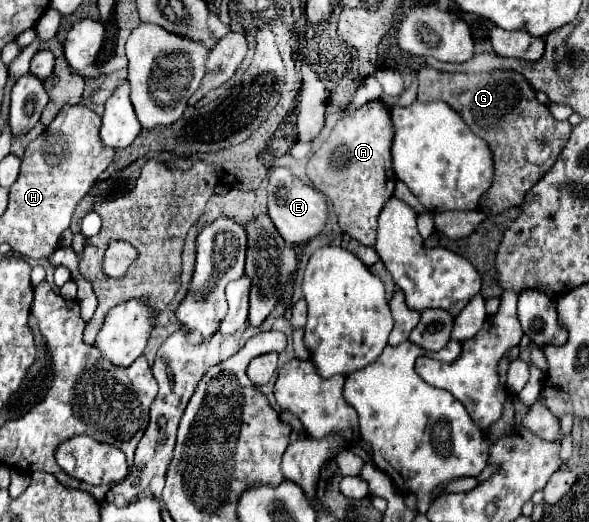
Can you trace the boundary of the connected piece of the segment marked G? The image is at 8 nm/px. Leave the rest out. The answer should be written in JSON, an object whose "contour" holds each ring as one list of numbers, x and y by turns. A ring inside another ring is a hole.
{"contour":[[426,66,418,72,418,82,420,82,418,84,418,100,422,100,422,102,432,102,432,100,446,102,448,106,452,106,462,116,462,120,468,124,468,128,476,136,486,140,486,144,490,146,492,160,494,160,494,180,492,180,488,192,484,192,484,196,478,202,478,212,484,212,488,216,502,214,508,208,524,204,524,198,530,192,530,188,554,166,558,154,562,152,562,148,566,146,566,142,570,138,570,132,572,132,570,122,558,122,550,114,548,106,544,106,536,100,534,88,524,78,520,78,520,74,516,74,512,70,496,70,496,72,490,72,490,74,452,74,450,76,446,72,438,72,438,70],[532,140,540,140,540,142,550,146,550,156,544,164,532,164,524,156,524,150,526,150,528,142,532,142]]}

